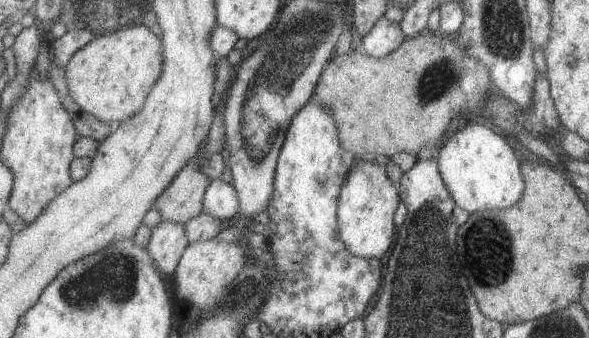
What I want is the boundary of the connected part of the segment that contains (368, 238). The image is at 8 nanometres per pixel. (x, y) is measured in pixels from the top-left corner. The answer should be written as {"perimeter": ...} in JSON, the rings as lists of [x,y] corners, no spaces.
{"perimeter":[[[359,161],[341,194],[340,238],[352,254],[367,259],[383,258],[393,246],[396,224],[393,216],[401,201],[399,189],[387,178],[385,168],[377,162]]]}

